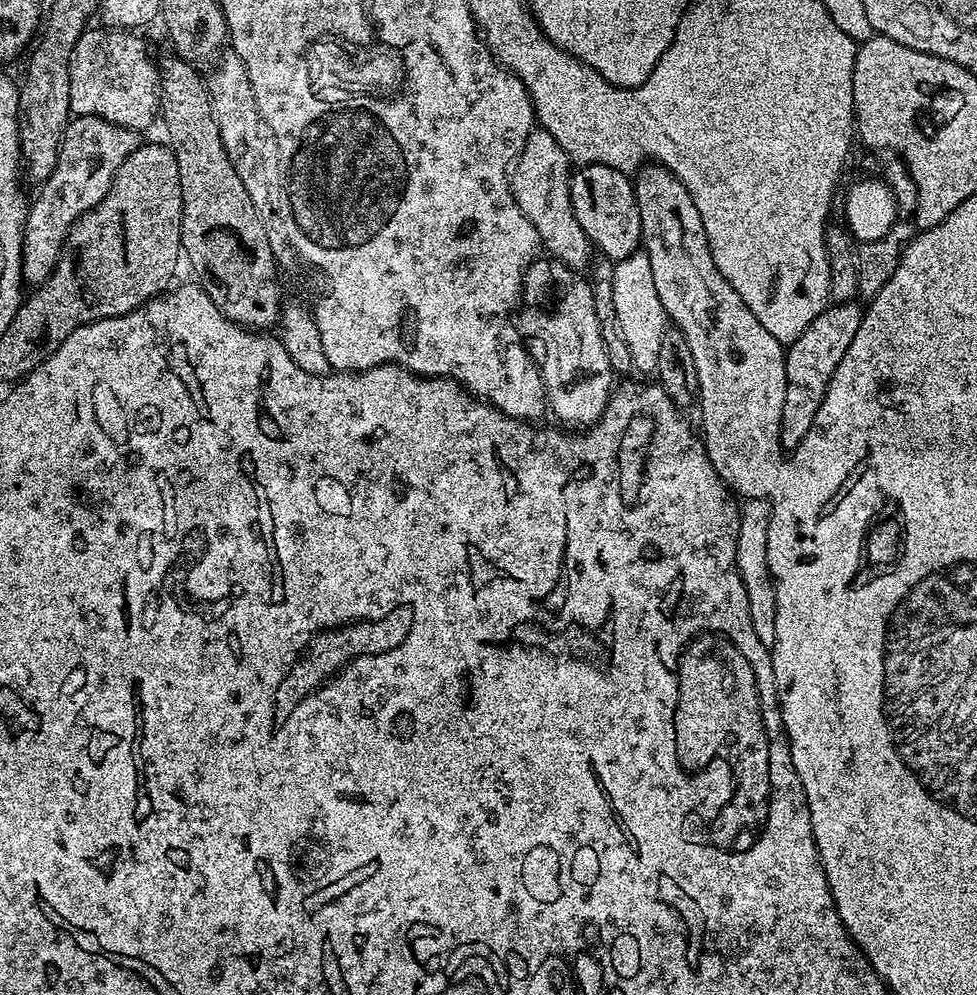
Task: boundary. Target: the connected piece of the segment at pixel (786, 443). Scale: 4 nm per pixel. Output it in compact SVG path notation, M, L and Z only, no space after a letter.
M829 303L810 326L806 326L803 334L787 345L784 361L786 362L786 402L782 402L782 422L780 423L781 449L796 448L810 434L814 426L814 418L818 414L818 406L822 406L822 398L826 398L826 390L830 386L830 378L834 378L834 370L838 370L838 362L842 362L842 354L850 350L850 342L854 342L854 334L858 334L858 326L862 322L864 312L859 303Z

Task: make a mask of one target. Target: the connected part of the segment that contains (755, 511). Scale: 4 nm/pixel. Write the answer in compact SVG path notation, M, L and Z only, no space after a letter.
M769 499L747 500L741 507L740 525L738 526L738 546L736 547L736 569L746 586L746 602L750 602L750 622L754 622L754 634L771 650L776 641L774 621L778 619L776 605L776 587L766 562L766 534L770 530L772 504Z

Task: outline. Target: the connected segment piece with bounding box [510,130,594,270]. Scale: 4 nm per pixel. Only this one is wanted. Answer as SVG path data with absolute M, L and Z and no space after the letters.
M533 130L529 134L523 150L514 161L510 183L514 202L518 202L518 210L530 218L530 226L538 230L543 251L561 260L568 270L587 269L593 263L594 248L582 226L578 226L578 218L574 218L574 206L570 198L570 161L552 135L543 130Z

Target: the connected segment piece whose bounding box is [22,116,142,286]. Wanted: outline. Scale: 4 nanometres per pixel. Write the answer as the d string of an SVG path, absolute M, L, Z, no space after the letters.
M72 116L69 119L58 150L58 162L54 162L50 178L39 185L40 193L33 200L31 197L28 204L22 274L29 285L39 286L50 278L74 222L106 198L118 166L122 166L128 155L140 147L141 137L136 136L139 135L133 129L123 128L100 116Z

